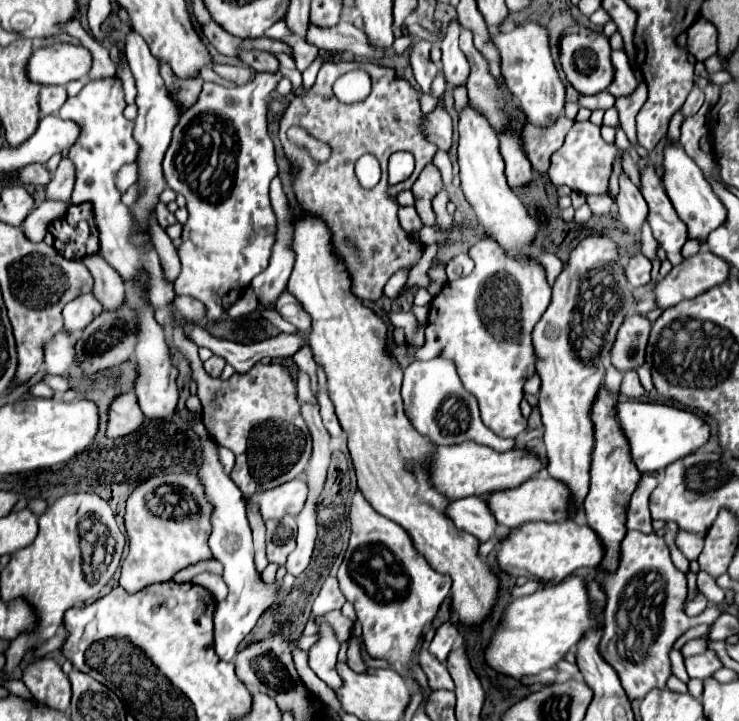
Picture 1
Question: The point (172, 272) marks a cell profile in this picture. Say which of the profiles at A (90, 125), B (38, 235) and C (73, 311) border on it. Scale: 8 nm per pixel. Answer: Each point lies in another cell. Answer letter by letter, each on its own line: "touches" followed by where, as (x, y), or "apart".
A: touches (160, 264)
B: apart
C: apart

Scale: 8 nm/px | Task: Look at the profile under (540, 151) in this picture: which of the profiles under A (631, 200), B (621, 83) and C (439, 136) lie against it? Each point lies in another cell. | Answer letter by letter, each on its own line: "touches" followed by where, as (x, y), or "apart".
A: apart
B: apart
C: apart

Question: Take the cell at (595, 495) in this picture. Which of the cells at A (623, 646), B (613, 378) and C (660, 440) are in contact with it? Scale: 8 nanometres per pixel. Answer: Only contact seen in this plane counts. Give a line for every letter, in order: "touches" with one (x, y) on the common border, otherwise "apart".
A: touches (620, 555)
B: touches (609, 391)
C: touches (625, 438)

